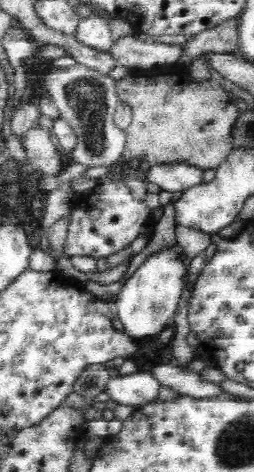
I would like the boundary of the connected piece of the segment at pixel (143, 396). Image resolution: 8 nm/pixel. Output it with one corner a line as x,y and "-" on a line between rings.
149,372
118,375
107,382
103,398
115,400
118,404
138,406
157,398
160,388
160,383

